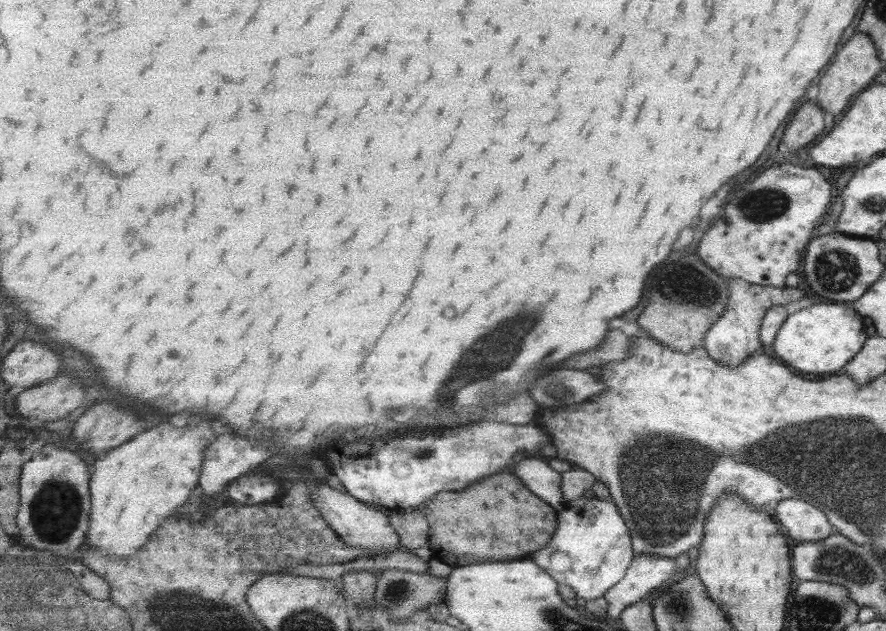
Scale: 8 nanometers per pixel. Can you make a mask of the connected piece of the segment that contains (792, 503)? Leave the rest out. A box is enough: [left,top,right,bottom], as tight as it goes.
[774,499,834,543]

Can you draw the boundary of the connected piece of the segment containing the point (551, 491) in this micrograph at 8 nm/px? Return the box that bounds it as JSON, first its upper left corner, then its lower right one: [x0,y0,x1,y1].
[510,456,568,511]

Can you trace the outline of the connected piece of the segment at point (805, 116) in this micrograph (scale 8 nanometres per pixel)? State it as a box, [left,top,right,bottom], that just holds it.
[783,102,823,150]

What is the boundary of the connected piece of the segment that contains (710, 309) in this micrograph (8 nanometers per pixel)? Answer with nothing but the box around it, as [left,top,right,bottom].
[636,290,730,354]

